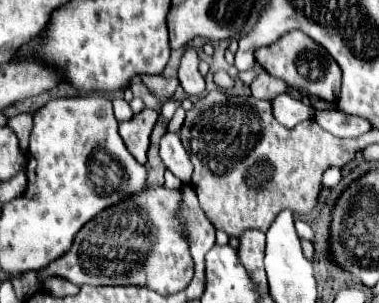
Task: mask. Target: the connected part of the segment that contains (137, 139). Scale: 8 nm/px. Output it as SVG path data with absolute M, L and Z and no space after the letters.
M144 108L132 120L122 122L120 128L118 128L126 148L130 150L130 154L140 164L146 164L146 152L148 152L148 146L150 146L150 134L152 134L152 128L154 128L156 120L158 120L158 112Z

